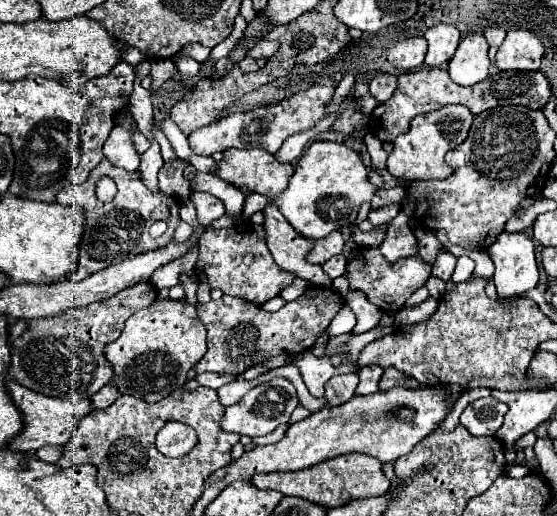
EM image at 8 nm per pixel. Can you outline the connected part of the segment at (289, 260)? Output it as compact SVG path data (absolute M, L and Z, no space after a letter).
M268 204L264 210L264 232L266 232L266 242L268 248L276 260L276 264L282 270L294 272L296 276L308 280L314 286L324 286L330 288L332 280L322 272L320 266L308 264L306 254L312 250L312 242L304 240L296 230L284 220L276 204Z

